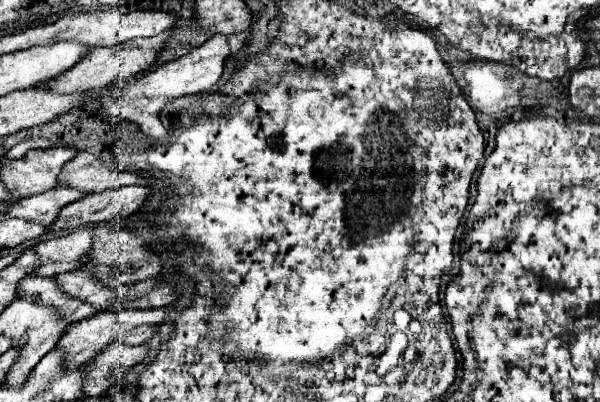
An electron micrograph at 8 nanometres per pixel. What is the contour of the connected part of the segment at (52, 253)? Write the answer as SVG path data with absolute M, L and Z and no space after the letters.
M78 228L66 236L58 236L46 242L38 242L32 250L40 256L40 268L32 276L54 276L60 272L74 272L80 264L88 262L92 246L90 230Z

